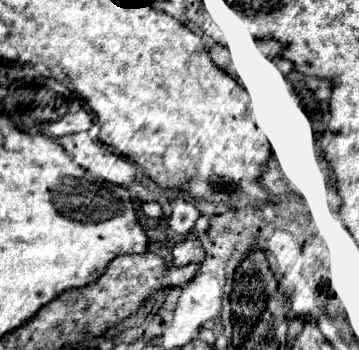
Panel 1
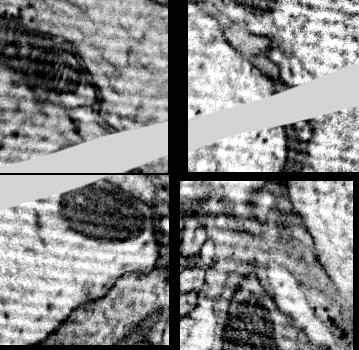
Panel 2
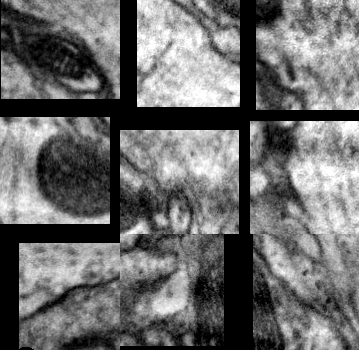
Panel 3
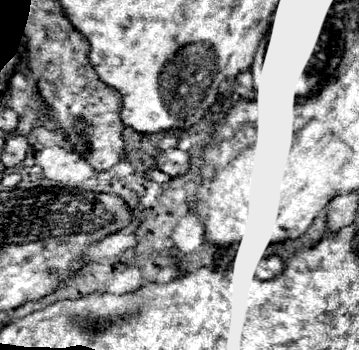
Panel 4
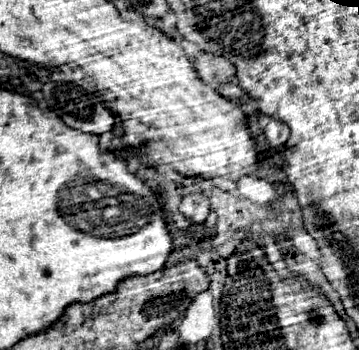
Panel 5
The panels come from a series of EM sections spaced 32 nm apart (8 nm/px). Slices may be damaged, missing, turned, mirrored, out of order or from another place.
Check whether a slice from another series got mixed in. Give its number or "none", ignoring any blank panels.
none

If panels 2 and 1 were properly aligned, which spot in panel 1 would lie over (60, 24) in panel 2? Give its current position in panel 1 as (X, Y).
(45, 52)

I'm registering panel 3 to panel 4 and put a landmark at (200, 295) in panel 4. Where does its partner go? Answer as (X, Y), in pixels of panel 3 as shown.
(311, 172)

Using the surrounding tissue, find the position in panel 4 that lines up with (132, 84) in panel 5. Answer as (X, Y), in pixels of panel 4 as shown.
(342, 126)

